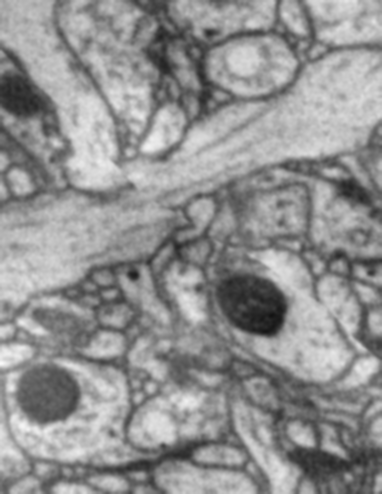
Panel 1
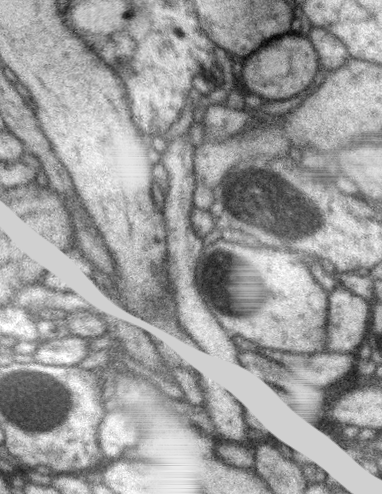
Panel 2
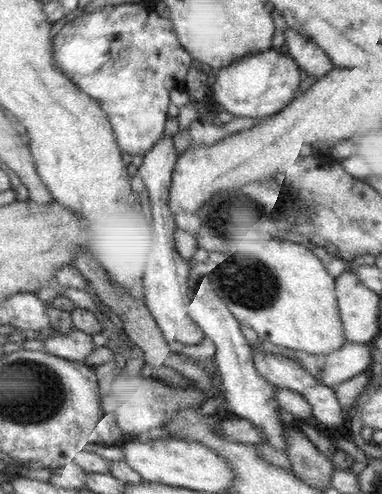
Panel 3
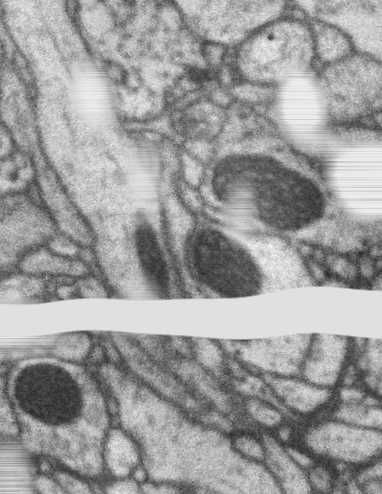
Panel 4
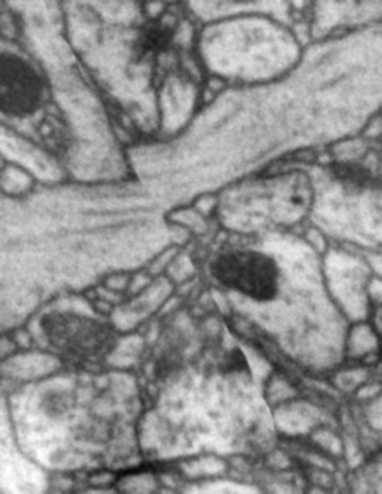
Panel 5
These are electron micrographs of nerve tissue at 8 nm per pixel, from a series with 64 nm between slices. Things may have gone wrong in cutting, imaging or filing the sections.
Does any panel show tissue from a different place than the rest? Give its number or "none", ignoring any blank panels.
none

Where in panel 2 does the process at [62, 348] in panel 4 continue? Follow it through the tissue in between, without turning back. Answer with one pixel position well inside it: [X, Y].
[69, 352]

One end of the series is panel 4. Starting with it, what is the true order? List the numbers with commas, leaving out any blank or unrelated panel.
4, 2, 3, 1, 5

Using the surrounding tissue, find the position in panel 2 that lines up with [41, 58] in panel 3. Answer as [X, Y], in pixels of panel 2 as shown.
[48, 16]

